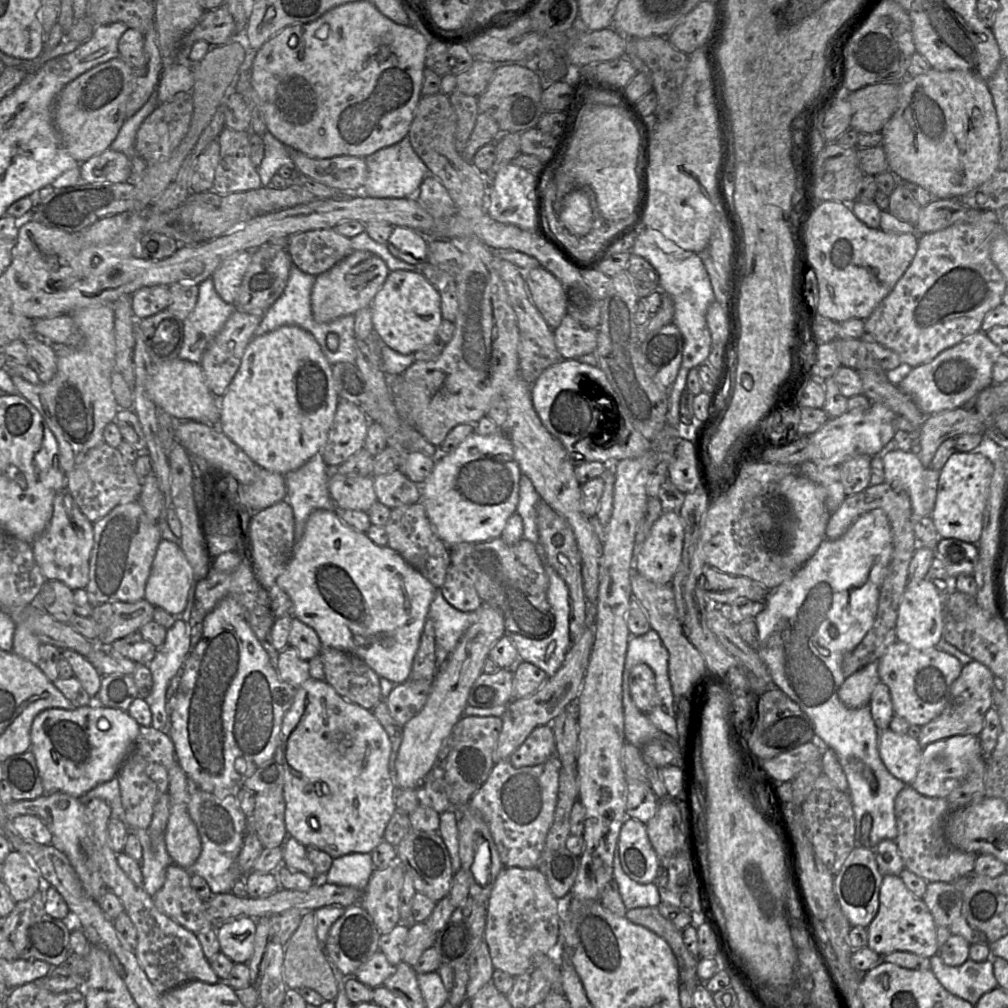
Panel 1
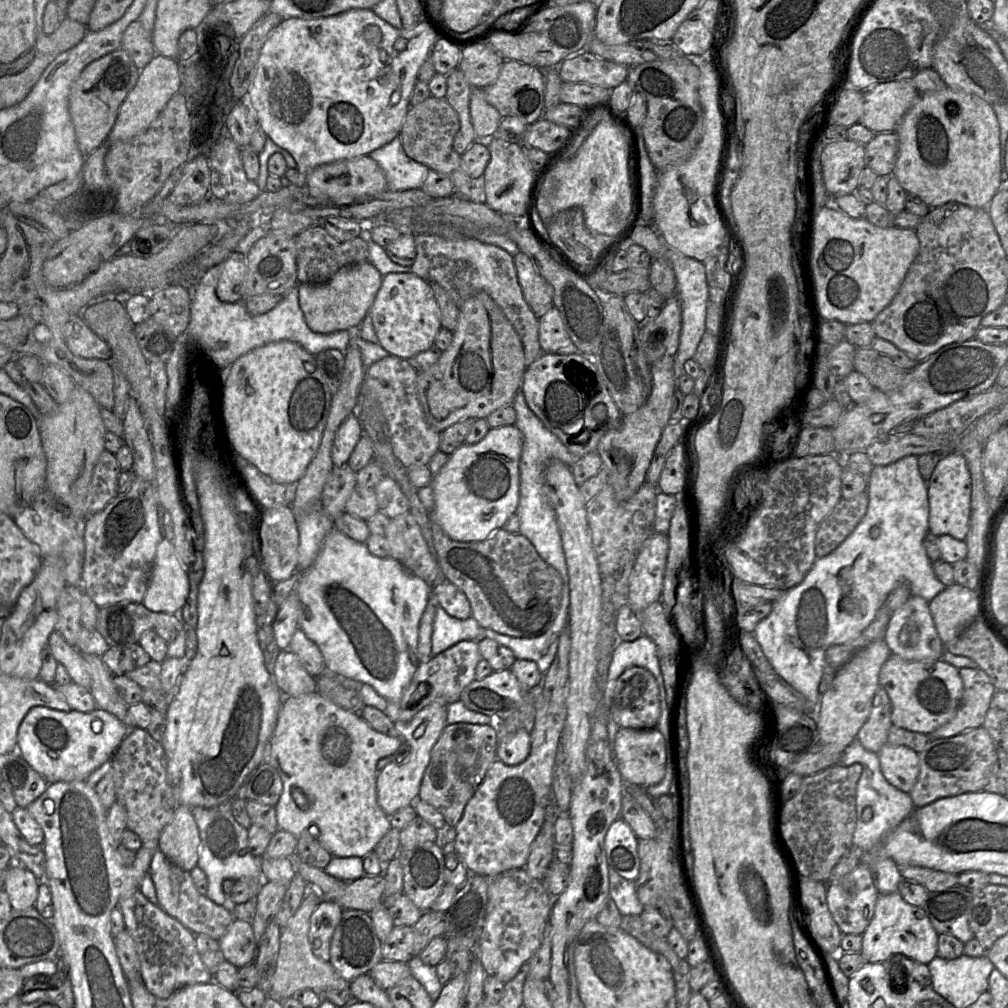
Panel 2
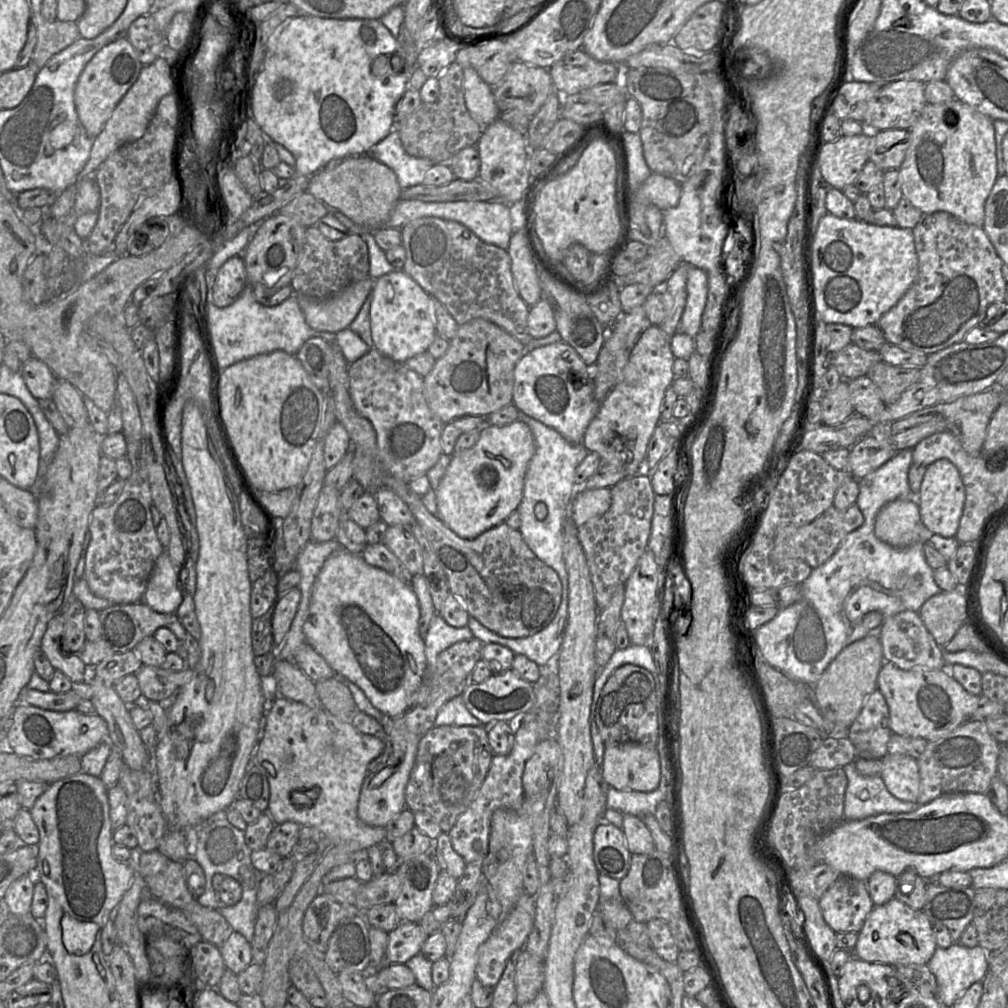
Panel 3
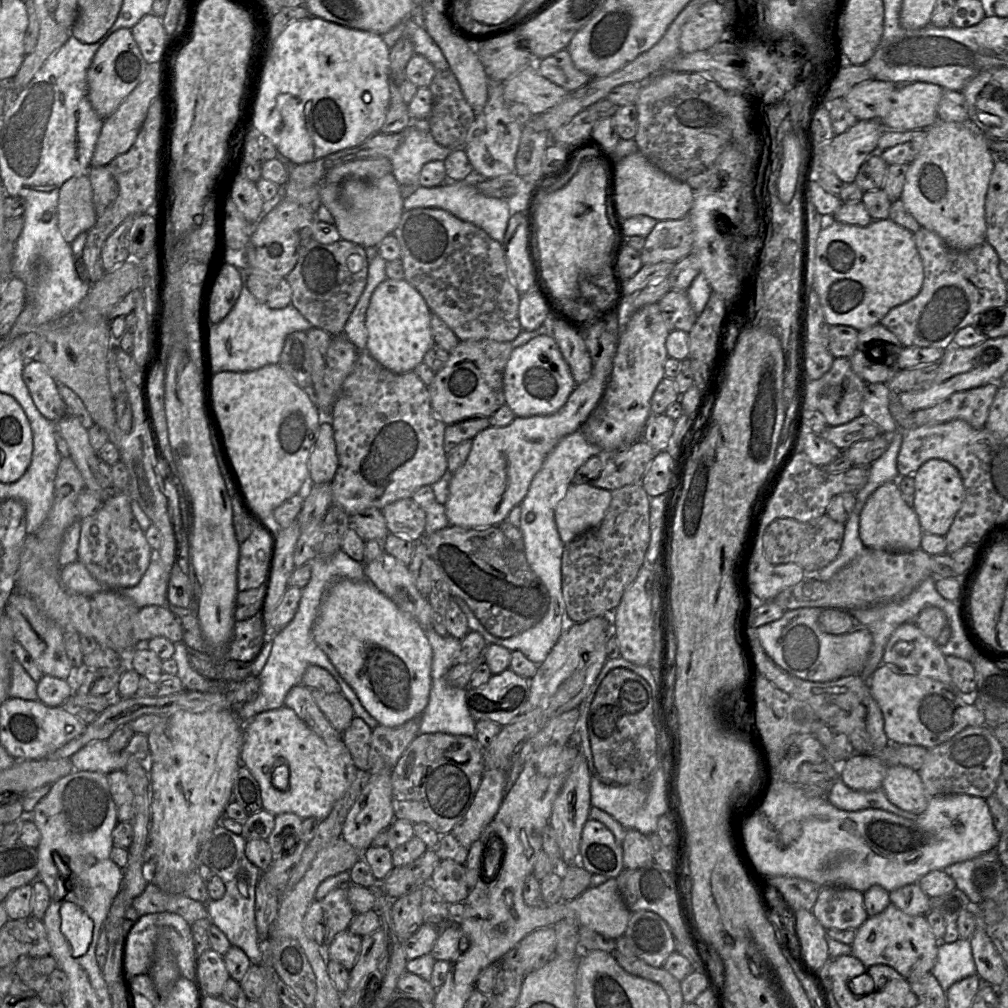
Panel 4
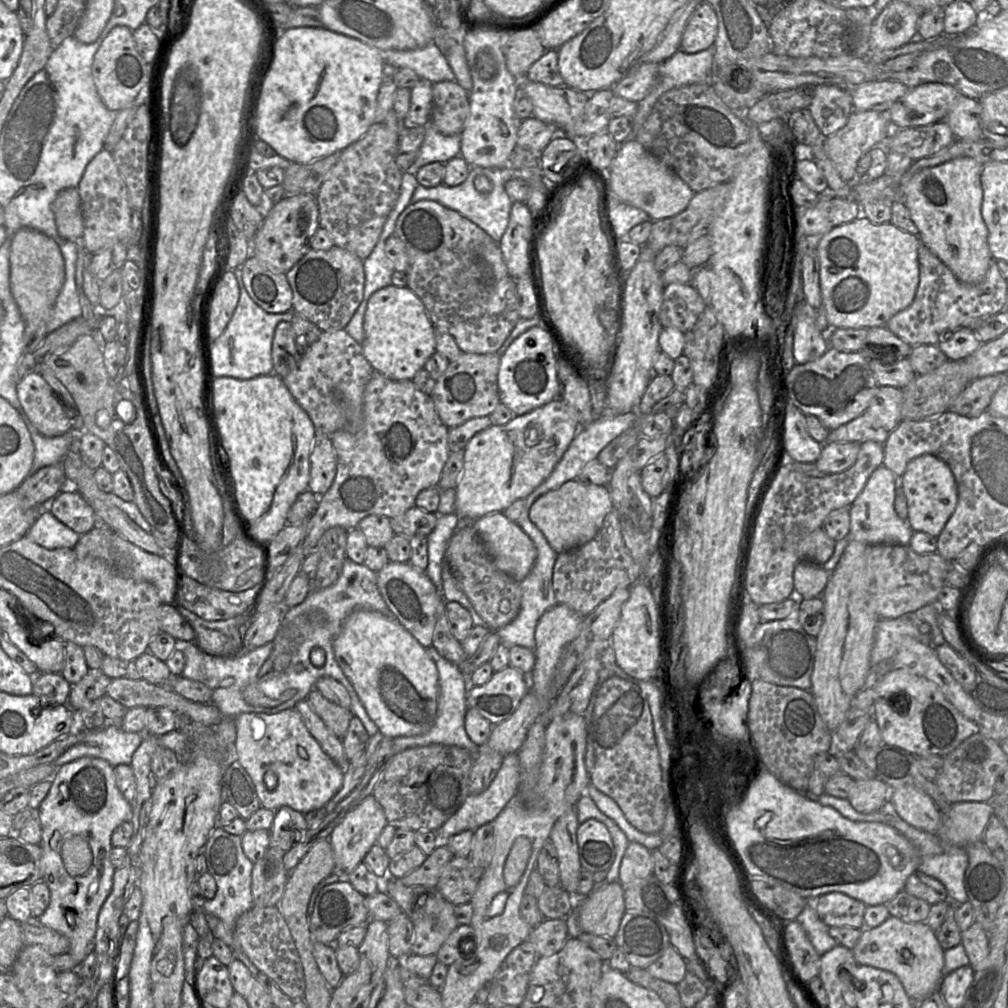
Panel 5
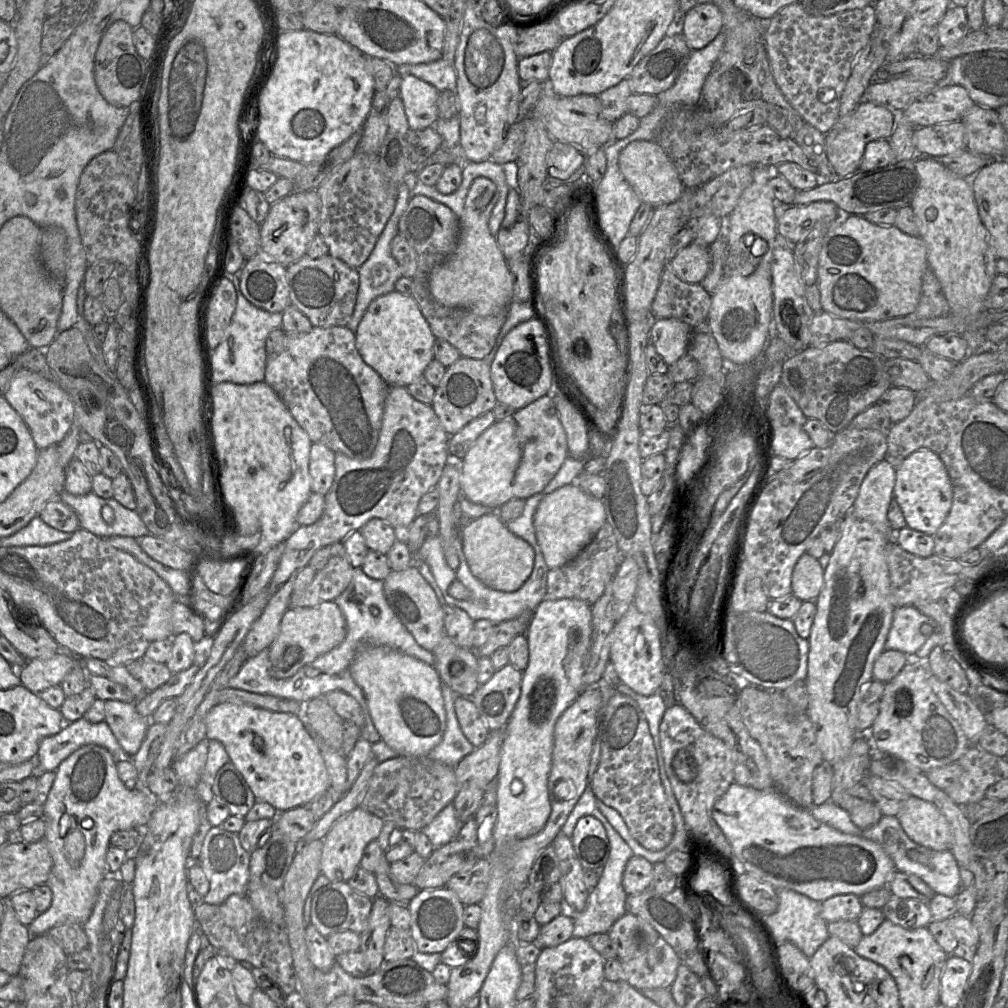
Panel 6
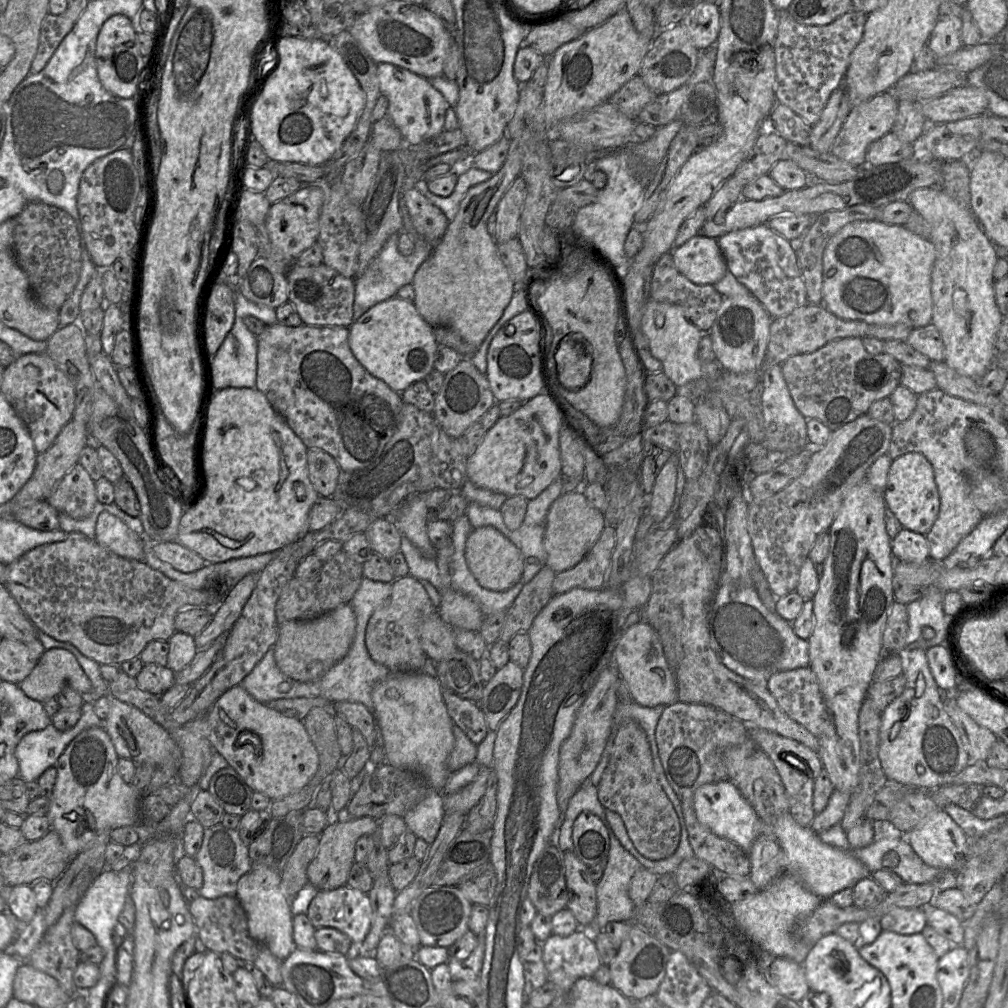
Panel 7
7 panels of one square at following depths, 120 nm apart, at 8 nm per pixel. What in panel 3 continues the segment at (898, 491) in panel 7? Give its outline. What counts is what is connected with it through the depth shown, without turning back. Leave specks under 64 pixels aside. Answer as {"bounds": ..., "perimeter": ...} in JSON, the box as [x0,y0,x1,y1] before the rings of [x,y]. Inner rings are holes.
{"bounds":[915,459,965,538],"perimeter":[[[940,459],[927,466],[920,492],[915,498],[927,534],[936,534],[944,538],[955,537],[964,509],[965,488],[954,464],[947,459]]]}

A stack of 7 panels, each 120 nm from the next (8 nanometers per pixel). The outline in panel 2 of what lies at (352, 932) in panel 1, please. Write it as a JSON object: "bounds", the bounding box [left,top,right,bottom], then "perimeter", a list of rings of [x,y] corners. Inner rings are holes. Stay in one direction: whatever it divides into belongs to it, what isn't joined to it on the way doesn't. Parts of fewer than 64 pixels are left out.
{"bounds":[329,909,382,982],"perimeter":[[[344,909],[330,941],[329,962],[348,982],[370,970],[382,961],[381,941],[379,940],[370,913],[360,910]]]}

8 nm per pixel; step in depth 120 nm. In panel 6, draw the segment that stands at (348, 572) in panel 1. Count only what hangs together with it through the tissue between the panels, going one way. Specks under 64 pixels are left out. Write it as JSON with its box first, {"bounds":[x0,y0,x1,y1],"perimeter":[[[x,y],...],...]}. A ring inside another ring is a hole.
{"bounds":[350,647,446,756],"perimeter":[[[365,647],[351,663],[350,674],[364,693],[380,737],[399,755],[427,756],[441,742],[446,728],[446,712],[442,682],[434,666],[387,647]]]}

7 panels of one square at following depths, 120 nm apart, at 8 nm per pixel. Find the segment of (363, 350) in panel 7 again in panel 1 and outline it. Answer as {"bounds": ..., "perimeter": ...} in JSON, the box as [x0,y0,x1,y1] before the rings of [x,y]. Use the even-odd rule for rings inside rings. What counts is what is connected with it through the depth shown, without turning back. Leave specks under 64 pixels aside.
{"bounds":[370,271,442,355],"perimeter":[[[390,271],[383,285],[375,294],[370,308],[373,331],[378,334],[383,345],[403,355],[413,354],[432,343],[437,336],[442,321],[440,295],[433,285],[418,271]]]}

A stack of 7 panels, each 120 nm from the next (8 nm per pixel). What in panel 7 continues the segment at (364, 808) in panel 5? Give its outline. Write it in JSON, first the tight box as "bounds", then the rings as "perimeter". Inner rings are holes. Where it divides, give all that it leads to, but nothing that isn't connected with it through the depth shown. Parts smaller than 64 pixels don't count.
{"bounds":[307,815,379,891],"perimeter":[[[333,815],[332,821],[319,835],[317,853],[307,868],[308,883],[319,891],[334,890],[347,885],[350,870],[355,863],[355,845],[364,836],[371,836],[379,829],[379,821],[372,817],[349,818],[344,815]]]}

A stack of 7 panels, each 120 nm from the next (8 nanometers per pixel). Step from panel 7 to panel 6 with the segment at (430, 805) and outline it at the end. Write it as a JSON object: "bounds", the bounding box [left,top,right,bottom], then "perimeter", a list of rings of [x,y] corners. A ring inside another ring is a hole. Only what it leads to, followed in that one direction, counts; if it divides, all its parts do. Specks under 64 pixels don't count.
{"bounds":[421,804,463,848],"perimeter":[[[449,804],[421,832],[429,838],[434,848],[439,848],[458,838],[463,823],[458,819],[453,804]]]}

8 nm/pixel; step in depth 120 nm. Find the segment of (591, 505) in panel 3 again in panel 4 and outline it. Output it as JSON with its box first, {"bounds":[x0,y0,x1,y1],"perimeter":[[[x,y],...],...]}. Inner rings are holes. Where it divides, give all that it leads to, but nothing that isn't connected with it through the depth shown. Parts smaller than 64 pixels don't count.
{"bounds":[554,483,610,543],"perimeter":[[[571,483],[554,511],[561,541],[570,543],[585,531],[597,527],[610,503],[610,491],[589,484]]]}

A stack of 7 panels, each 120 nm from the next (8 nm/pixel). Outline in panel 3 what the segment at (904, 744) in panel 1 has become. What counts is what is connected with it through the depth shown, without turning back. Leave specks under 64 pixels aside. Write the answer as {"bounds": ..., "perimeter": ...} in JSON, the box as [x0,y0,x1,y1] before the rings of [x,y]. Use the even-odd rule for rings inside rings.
{"bounds":[880,755,920,803],"perimeter":[[[888,755],[882,759],[880,776],[887,790],[899,800],[917,803],[920,791],[917,760],[907,755]]]}

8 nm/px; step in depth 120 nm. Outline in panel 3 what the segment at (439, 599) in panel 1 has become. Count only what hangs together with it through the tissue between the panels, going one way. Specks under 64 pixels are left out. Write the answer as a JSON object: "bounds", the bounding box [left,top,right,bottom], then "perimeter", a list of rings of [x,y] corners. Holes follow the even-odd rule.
{"bounds":[425,614,474,665],"perimeter":[[[436,614],[431,619],[429,630],[425,637],[425,656],[427,665],[434,664],[439,653],[453,644],[470,640],[474,636],[468,626],[462,628],[452,627]]]}

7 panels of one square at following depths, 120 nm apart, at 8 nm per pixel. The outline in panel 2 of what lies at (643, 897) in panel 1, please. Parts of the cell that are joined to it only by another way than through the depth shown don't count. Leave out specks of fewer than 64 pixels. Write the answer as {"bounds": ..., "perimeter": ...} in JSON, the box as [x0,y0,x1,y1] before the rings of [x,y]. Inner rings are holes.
{"bounds":[609,868,645,916],"perimeter":[[[609,868],[609,897],[614,900],[622,916],[640,915],[645,906],[639,901],[635,881],[627,881]]]}

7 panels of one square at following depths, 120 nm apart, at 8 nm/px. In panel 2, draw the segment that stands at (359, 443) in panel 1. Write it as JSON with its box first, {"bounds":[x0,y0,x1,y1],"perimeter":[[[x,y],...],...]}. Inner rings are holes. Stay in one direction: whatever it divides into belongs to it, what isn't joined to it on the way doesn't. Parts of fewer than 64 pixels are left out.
{"bounds":[331,413,363,467],"perimeter":[[[351,413],[340,424],[331,447],[331,461],[334,467],[347,465],[347,461],[356,444],[363,435],[358,418]]]}

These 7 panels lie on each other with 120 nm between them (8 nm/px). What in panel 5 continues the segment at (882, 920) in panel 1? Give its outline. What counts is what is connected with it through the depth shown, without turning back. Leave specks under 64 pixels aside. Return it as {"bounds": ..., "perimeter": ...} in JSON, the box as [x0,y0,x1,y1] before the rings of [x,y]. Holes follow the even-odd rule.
{"bounds":[852,915,944,1000],"perimeter":[[[890,915],[880,925],[861,930],[861,936],[852,948],[852,953],[859,964],[896,975],[912,1000],[939,990],[943,978],[944,950],[935,932],[925,922],[907,923]]]}

